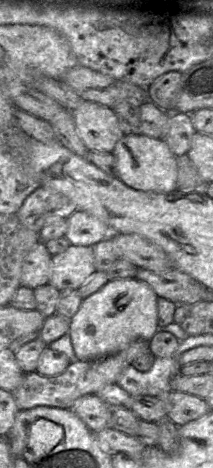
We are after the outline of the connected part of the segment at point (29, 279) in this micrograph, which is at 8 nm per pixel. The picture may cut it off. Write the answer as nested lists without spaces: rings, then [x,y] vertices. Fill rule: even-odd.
[[[37,243],[27,254],[21,270],[21,286],[31,289],[49,283],[52,255],[43,243]]]

